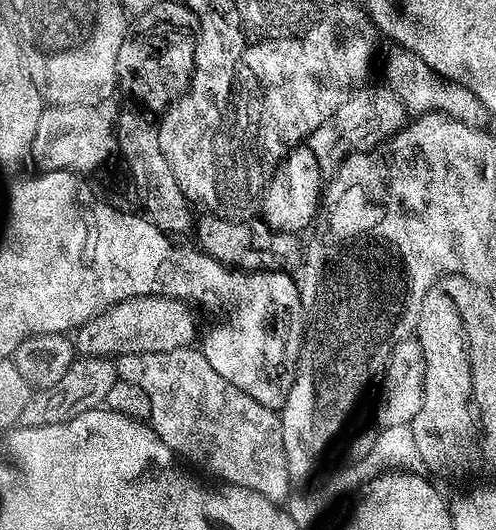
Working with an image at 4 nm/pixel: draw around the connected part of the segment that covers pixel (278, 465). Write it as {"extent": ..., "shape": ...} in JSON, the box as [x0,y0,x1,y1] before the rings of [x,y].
{"extent":[115,348,290,503],"shape":[[[185,348],[174,352],[142,352],[141,354],[123,354],[115,359],[116,377],[121,382],[138,384],[152,401],[152,430],[170,448],[177,459],[193,462],[200,470],[213,474],[213,479],[230,486],[250,488],[266,500],[283,503],[288,494],[290,479],[284,468],[284,459],[280,453],[280,419],[277,411],[270,406],[258,404],[246,392],[234,388],[230,380],[222,380],[214,372],[210,360],[206,360],[203,349]]]}

